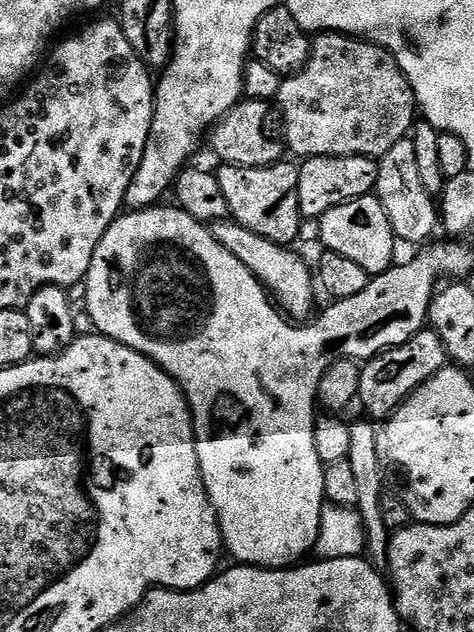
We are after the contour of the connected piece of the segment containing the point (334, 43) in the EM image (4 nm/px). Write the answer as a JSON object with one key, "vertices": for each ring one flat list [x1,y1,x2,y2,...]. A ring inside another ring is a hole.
{"vertices":[[326,31,312,39,312,52,308,64,297,75,287,76,281,82,275,102,280,103,280,111,284,114,282,138,287,150,291,154,293,151,294,154,300,155,299,157,314,155,383,157,390,153,390,149,394,149,394,145,398,145,398,141,409,138,418,119,414,89,394,56,377,43,341,35,338,31]]}

